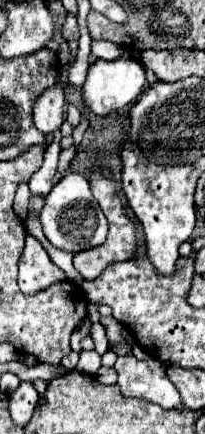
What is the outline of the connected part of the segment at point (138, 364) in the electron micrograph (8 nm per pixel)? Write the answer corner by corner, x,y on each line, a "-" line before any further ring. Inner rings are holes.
133,355
117,357
115,371
119,373
117,385
125,397
143,397
163,409
181,409
181,397
175,385
167,379
165,365
159,359
135,359

